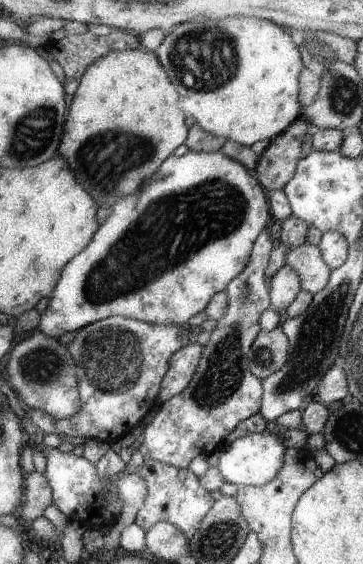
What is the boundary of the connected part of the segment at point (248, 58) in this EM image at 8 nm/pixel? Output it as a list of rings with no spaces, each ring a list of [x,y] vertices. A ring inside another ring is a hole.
[[[229,16],[197,24],[187,22],[167,32],[163,42],[155,48],[155,56],[179,96],[179,108],[185,112],[185,118],[191,116],[201,130],[215,138],[251,148],[255,142],[277,138],[301,118],[301,106],[297,100],[297,76],[303,68],[301,54],[293,44],[291,34],[267,20]]]

